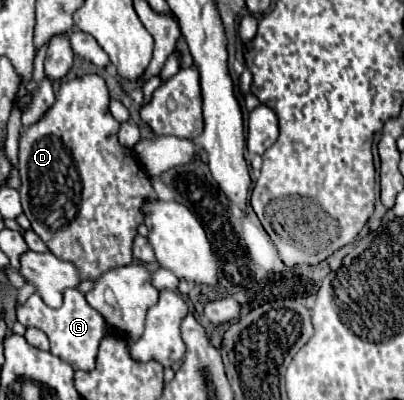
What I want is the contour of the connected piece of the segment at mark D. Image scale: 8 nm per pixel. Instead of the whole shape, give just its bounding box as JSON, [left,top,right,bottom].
[20,75,158,281]

